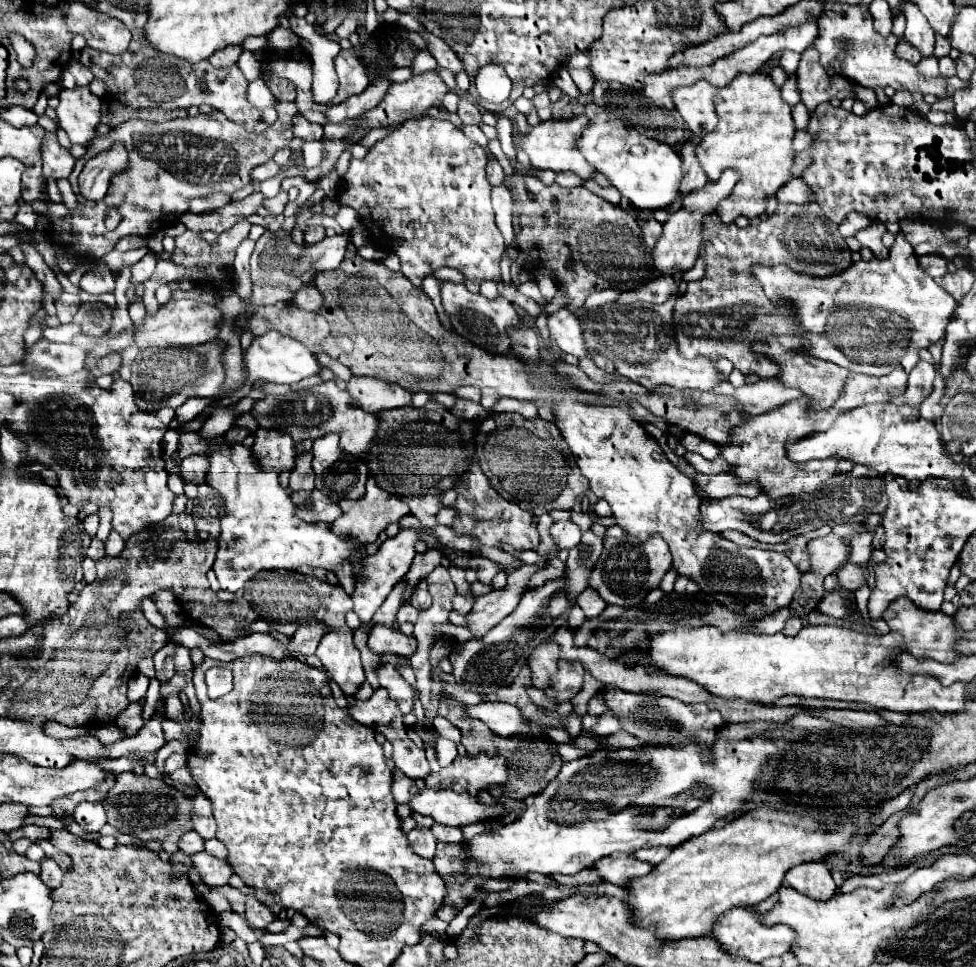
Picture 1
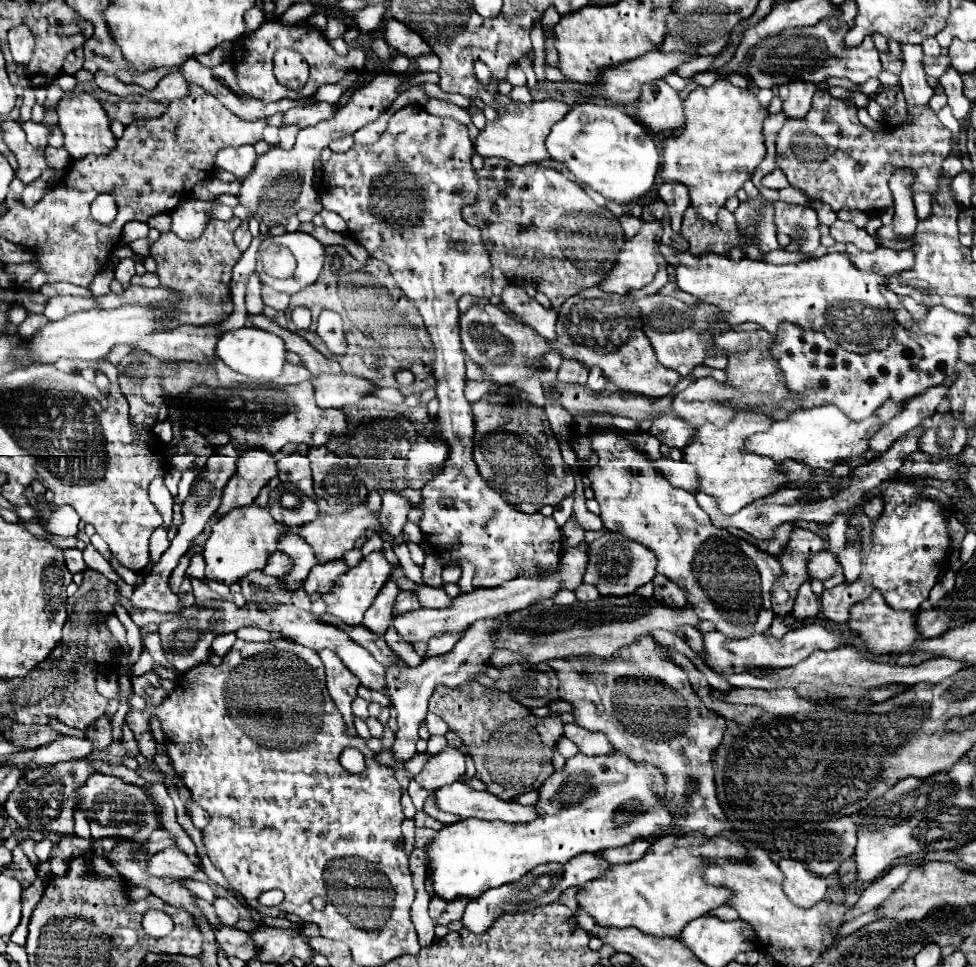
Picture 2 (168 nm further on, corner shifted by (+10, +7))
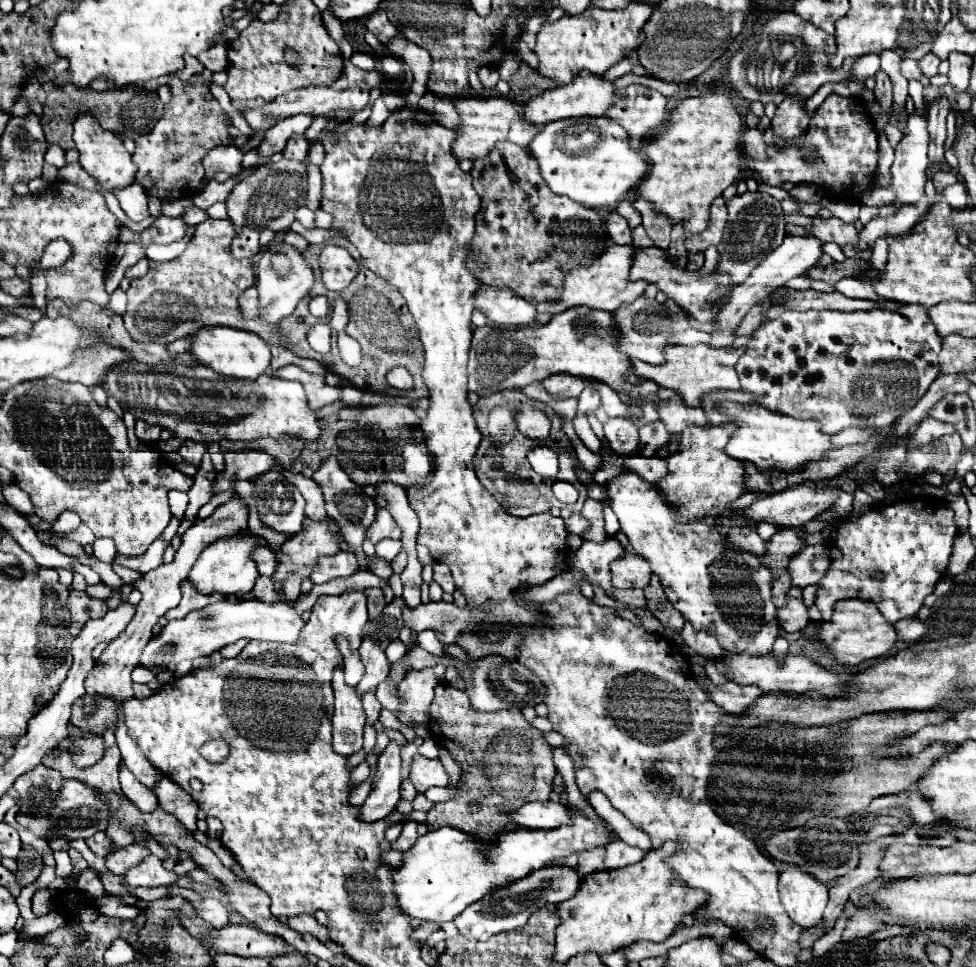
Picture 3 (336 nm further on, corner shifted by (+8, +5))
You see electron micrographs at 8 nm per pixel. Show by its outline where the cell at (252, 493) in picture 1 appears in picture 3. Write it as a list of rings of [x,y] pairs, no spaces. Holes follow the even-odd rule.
[[[243,534],[213,542],[211,546],[207,546],[207,550],[203,550],[203,554],[195,562],[187,578],[199,594],[247,594],[253,590],[255,580],[259,576],[257,566],[251,560],[251,552],[255,548],[257,546],[253,538],[243,536]]]

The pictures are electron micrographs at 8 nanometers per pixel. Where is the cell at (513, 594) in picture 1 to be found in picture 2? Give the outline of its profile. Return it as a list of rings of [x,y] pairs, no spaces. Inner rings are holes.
[[[461,632],[459,634],[441,634],[441,636],[433,636],[433,640],[427,642],[427,656],[437,656],[437,654],[447,654],[459,640],[461,640]]]

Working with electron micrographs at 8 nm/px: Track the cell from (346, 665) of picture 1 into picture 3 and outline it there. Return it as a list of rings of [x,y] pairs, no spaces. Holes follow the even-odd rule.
[[[343,670],[333,674],[333,692],[333,750],[341,756],[351,756],[363,746],[365,712],[355,688],[343,682]]]

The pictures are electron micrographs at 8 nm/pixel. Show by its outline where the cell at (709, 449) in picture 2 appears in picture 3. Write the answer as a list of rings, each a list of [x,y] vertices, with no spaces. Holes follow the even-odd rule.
[[[719,424],[709,428],[691,426],[681,432],[677,442],[677,452],[667,456],[667,478],[661,478],[655,486],[667,504],[677,508],[683,522],[717,518],[723,514],[725,504],[737,500],[745,492],[745,470],[743,464],[723,454],[727,438],[731,438],[731,424]]]

